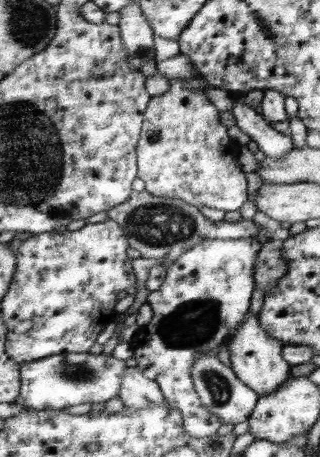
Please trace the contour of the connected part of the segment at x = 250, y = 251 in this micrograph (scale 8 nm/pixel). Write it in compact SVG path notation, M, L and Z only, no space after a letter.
M256 238L242 240L210 240L197 244L181 254L166 269L164 282L159 290L150 291L147 303L153 310L151 324L139 326L133 340L136 368L150 380L159 384L165 401L170 408L182 413L186 434L191 438L215 436L223 425L220 418L209 412L202 404L200 394L193 383L192 366L202 355L216 355L221 348L227 348L238 325L243 323L250 308L250 296L254 290L255 263L261 244Z

